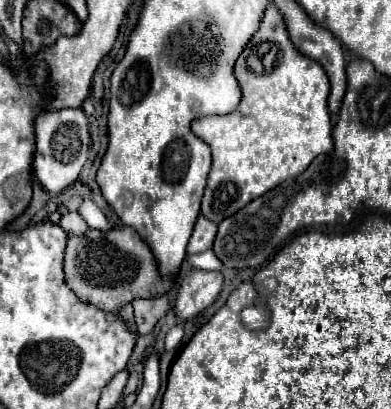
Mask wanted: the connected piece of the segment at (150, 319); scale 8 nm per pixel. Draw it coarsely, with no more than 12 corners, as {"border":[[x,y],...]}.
{"border":[[171,297],[135,299],[139,335],[151,333],[171,309]]}

